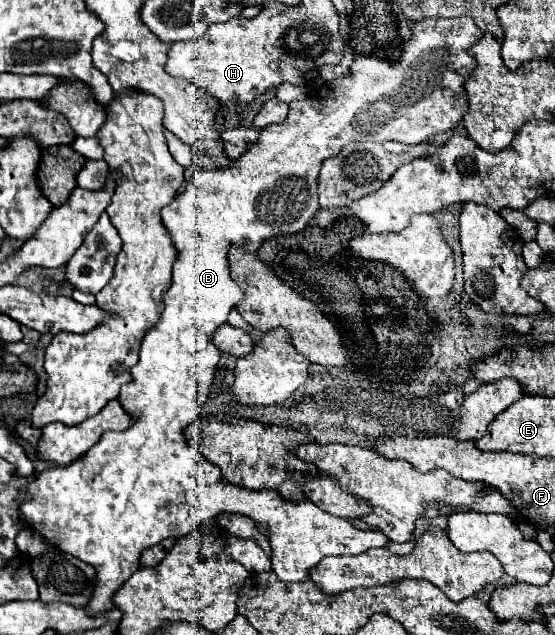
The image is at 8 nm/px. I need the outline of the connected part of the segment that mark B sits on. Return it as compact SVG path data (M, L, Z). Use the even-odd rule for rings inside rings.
M461 16L461 18L451 18L451 20L435 20L435 18L429 18L429 20L421 20L415 24L413 28L413 34L411 38L403 40L401 44L401 56L399 60L385 60L381 58L377 52L373 54L357 54L355 60L353 60L353 66L351 66L351 76L347 78L337 79L331 83L325 84L321 87L315 96L309 96L305 100L299 100L299 102L291 102L289 104L289 116L283 124L273 124L273 126L267 126L261 130L257 142L253 146L249 146L249 150L245 154L241 154L241 158L237 158L233 162L233 166L229 168L217 168L217 170L203 170L195 171L192 179L187 183L185 192L175 196L175 200L165 206L161 210L161 220L163 220L163 226L167 228L167 234L171 236L173 240L173 246L177 250L177 260L173 264L173 282L171 282L171 288L163 294L163 302L165 302L165 312L161 314L159 322L149 328L143 336L143 342L141 342L141 350L139 350L139 362L131 368L131 376L133 376L133 382L129 386L121 386L121 394L119 394L119 402L125 406L125 410L129 414L135 416L135 424L133 428L127 428L125 432L105 432L101 436L101 440L79 460L75 460L73 464L69 466L59 466L59 468L51 468L51 470L43 470L33 482L29 482L23 492L19 494L19 508L27 520L29 526L33 526L33 530L37 530L39 534L43 534L45 538L49 538L49 542L53 542L55 546L59 546L63 552L69 552L71 556L75 558L81 558L83 562L89 562L95 570L97 570L97 586L93 590L93 602L89 602L87 610L89 614L97 614L97 612L107 612L113 606L113 594L121 588L121 584L133 574L139 570L139 556L143 550L159 544L161 540L165 538L181 538L189 532L193 532L197 526L201 524L209 524L211 518L215 518L217 514L223 514L223 512L235 512L235 514L245 514L249 518L253 518L255 522L263 522L269 526L269 540L271 540L271 548L273 548L273 556L271 556L271 568L273 572L277 574L277 578L281 582L303 582L309 574L309 570L313 566L319 564L321 558L325 556L343 556L343 554L361 554L369 548L375 548L375 546L387 546L389 544L389 538L385 538L385 534L381 532L375 532L375 530L359 530L355 528L351 522L347 522L345 518L337 518L337 516L331 516L331 514L325 514L319 506L313 506L313 502L305 500L305 502L285 502L285 498L281 498L281 494L277 494L277 490L249 490L249 488L243 488L243 486L233 486L229 482L225 482L221 478L221 470L217 470L217 464L209 462L205 456L201 456L199 452L193 452L187 438L185 438L185 426L189 426L191 422L197 420L207 396L209 396L209 386L213 384L213 378L215 378L215 368L217 368L217 362L221 358L221 350L217 350L215 344L211 344L211 338L213 338L213 332L223 326L227 322L227 316L231 312L231 308L235 308L239 304L239 300L243 298L243 290L231 280L229 276L229 260L227 260L227 252L231 246L239 246L247 252L257 252L261 242L267 240L267 238L273 238L273 236L281 236L281 234L295 234L299 230L303 230L315 216L315 212L319 210L319 202L317 202L317 176L319 176L319 170L321 170L321 164L325 158L331 158L335 154L339 154L339 148L343 148L345 144L349 142L387 142L393 134L395 134L395 124L397 124L397 142L403 142L403 144L419 144L427 138L433 138L441 132L447 132L451 130L457 122L463 120L465 112L467 112L467 98L465 98L465 90L463 90L463 82L465 78L469 76L469 72L473 70L475 62L473 62L473 56L467 52L467 48L477 42L477 38L481 38L481 30L475 26L475 22L469 18L469 16Z

